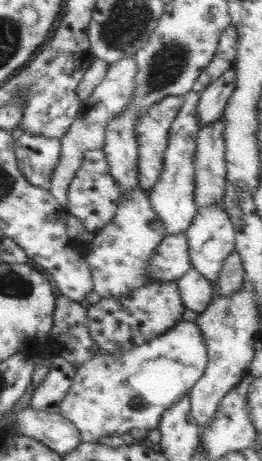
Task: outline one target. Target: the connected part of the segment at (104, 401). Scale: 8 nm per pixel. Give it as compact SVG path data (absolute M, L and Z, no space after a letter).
M181 319L165 333L142 345L123 353L99 350L93 358L77 366L71 388L59 406L59 414L77 426L81 432L81 442L97 442L103 436L122 435L130 429L158 428L161 415L173 403L190 394L194 384L202 377L207 363L208 352L200 326Z

